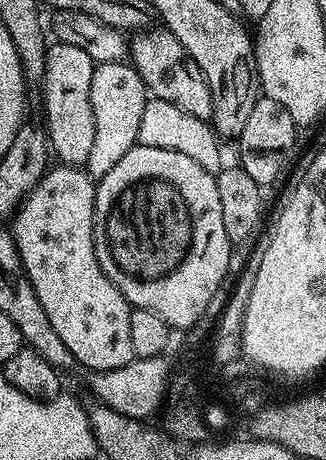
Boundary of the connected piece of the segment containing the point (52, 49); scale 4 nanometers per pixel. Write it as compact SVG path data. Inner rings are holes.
M56 41L45 48L45 119L43 126L49 132L49 145L58 164L84 168L95 141L95 113L91 113L91 73L94 61L78 49Z

